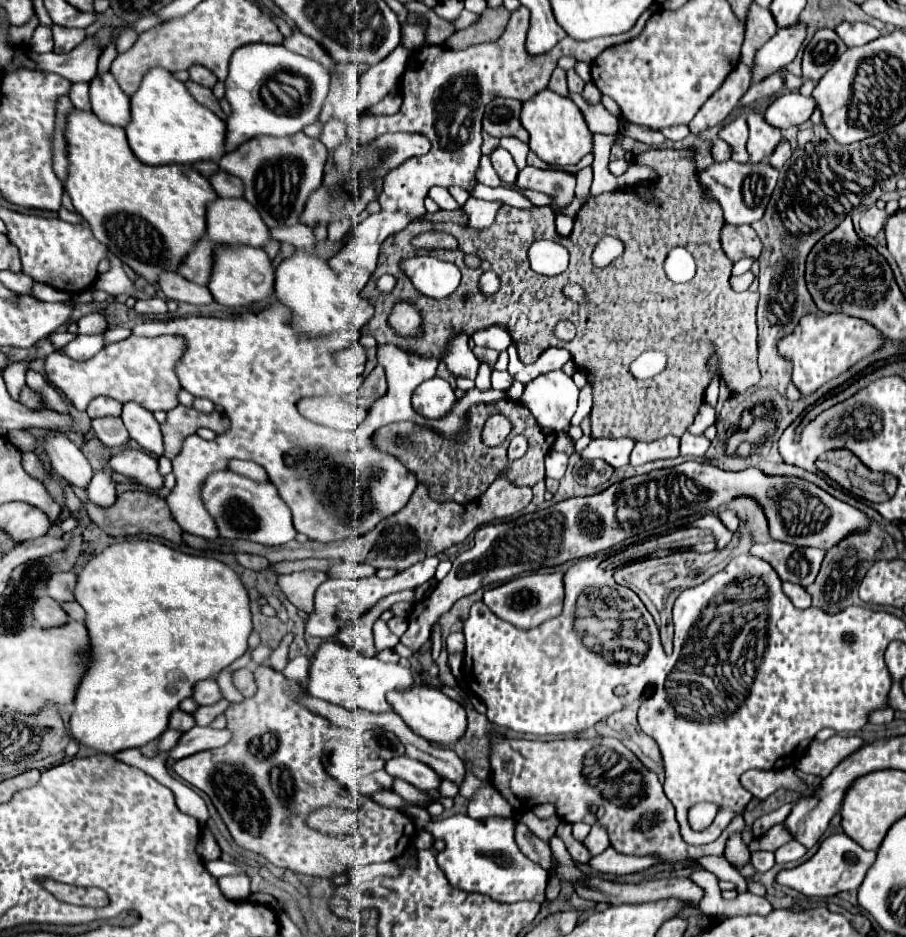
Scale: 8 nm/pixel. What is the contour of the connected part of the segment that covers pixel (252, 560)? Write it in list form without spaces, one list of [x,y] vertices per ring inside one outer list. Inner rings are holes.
[[[238,553],[236,561],[252,571],[264,571],[270,567],[270,561],[266,557],[258,557],[258,555],[248,555],[248,553]]]

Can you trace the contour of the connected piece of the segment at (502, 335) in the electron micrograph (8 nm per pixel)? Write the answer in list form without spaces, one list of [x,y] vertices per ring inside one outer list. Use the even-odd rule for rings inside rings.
[[[490,327],[490,329],[478,331],[478,335],[472,335],[472,339],[478,347],[488,347],[496,351],[506,351],[512,343],[510,335],[502,327]]]

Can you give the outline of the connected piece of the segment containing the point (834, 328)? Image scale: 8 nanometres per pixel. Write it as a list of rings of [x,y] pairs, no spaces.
[[[830,313],[824,317],[806,315],[798,323],[794,333],[778,343],[778,349],[794,365],[792,381],[798,387],[798,391],[802,395],[810,395],[826,381],[844,373],[858,359],[876,351],[876,347],[882,347],[882,343],[884,341],[880,339],[880,333],[870,323],[864,323],[862,319],[854,319],[844,313]]]

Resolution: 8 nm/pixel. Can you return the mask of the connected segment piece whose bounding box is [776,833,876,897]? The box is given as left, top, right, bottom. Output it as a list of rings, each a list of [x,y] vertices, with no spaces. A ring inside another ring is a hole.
[[[838,833],[838,835],[826,837],[820,843],[820,849],[816,851],[816,855],[810,857],[806,863],[802,863],[794,869],[780,871],[776,881],[780,885],[796,889],[796,891],[800,891],[802,895],[808,895],[808,897],[832,897],[840,891],[858,889],[874,859],[876,859],[876,851],[866,851],[856,841],[852,841],[848,835]]]

